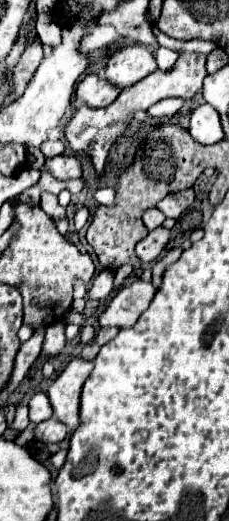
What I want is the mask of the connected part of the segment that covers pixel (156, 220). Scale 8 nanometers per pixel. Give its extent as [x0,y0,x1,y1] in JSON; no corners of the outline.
[142,207,166,231]

